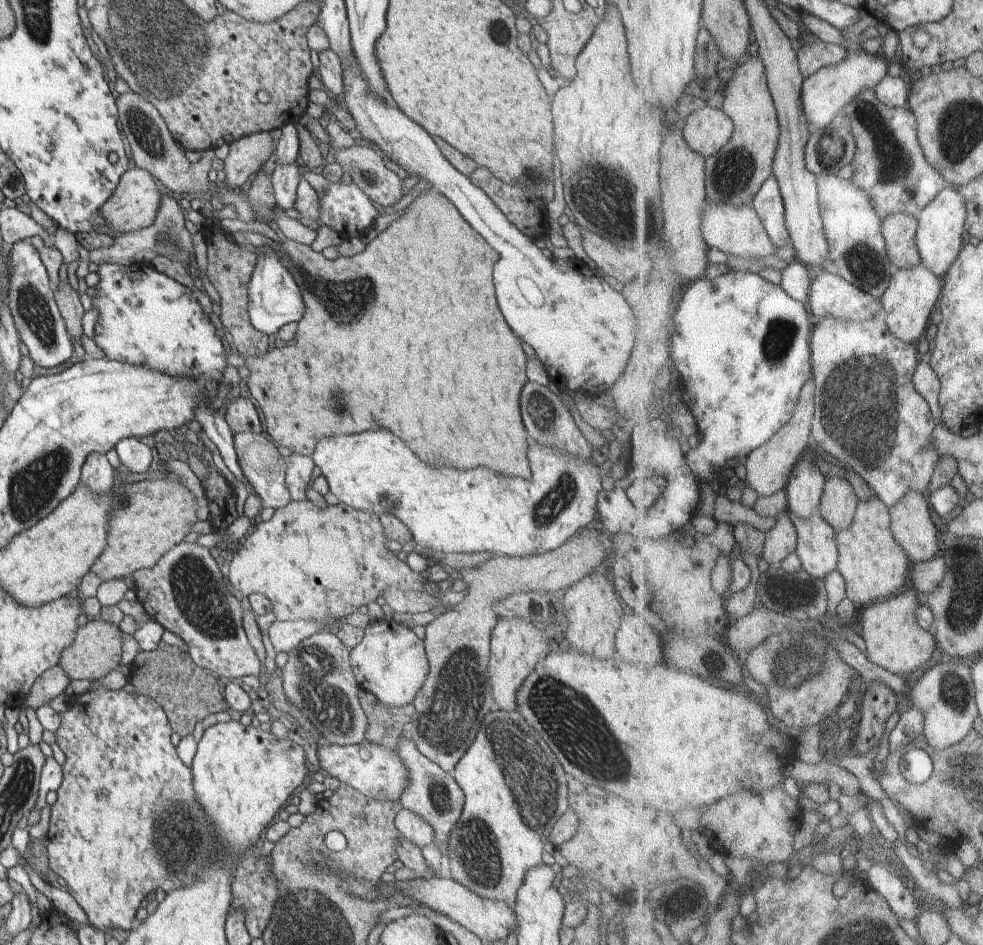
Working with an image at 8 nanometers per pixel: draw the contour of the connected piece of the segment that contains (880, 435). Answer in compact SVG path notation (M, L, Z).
M884 316L862 321L825 318L816 326L813 338L814 379L818 388L813 444L821 452L830 453L866 476L879 498L891 509L898 506L909 492L930 493L943 458L934 442L939 420L928 398L916 387L915 375L922 364L917 345L895 336Z

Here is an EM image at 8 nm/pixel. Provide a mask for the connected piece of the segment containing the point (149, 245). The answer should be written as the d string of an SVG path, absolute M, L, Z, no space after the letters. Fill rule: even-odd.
M162 193L160 208L151 226L122 235L114 245L89 252L90 263L100 265L106 262L118 262L122 266L131 266L139 263L151 262L156 256L166 256L178 266L189 263L195 257L192 234L185 226L185 212L170 193Z

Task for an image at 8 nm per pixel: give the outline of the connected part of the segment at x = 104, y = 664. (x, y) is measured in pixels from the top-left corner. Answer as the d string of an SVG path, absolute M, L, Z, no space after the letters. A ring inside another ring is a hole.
M102 616L90 619L88 624L80 626L76 630L74 644L62 650L58 666L68 674L70 680L89 680L95 681L107 675L111 670L120 668L122 655L122 632L116 624L106 622Z

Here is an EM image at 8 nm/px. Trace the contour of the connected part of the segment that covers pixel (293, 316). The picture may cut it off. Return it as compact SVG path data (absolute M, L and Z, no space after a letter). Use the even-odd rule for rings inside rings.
M268 246L259 249L262 249L262 252L257 254L256 266L248 285L247 315L255 330L268 336L276 335L282 326L292 322L297 324L302 320L306 308L304 308L302 292L292 274L285 267L282 257Z

